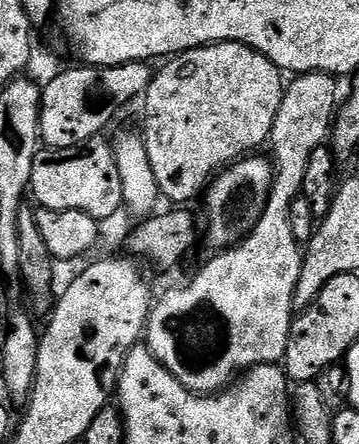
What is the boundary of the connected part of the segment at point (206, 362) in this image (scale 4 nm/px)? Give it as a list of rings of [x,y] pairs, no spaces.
[[[304,73],[291,81],[294,82],[285,86],[280,111],[276,111],[276,119],[272,123],[268,145],[274,148],[274,182],[266,210],[256,227],[237,245],[215,252],[214,258],[183,289],[170,289],[159,301],[157,298],[150,311],[150,320],[146,322],[144,343],[152,355],[156,355],[156,359],[160,359],[160,363],[194,393],[220,393],[243,371],[255,369],[257,365],[273,365],[286,356],[290,328],[296,316],[294,292],[304,256],[303,246],[293,234],[290,208],[303,192],[302,184],[312,153],[331,136],[332,122],[340,105],[339,82],[329,73]]]

